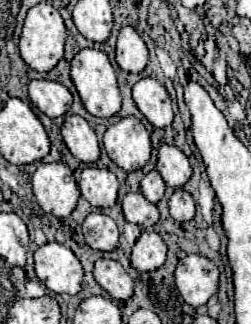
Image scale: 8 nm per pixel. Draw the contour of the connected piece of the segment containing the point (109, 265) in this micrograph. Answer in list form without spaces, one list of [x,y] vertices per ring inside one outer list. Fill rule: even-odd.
[[[106,258],[96,260],[94,280],[114,300],[128,300],[134,292],[134,280],[126,274],[126,270],[118,260],[106,260]]]

